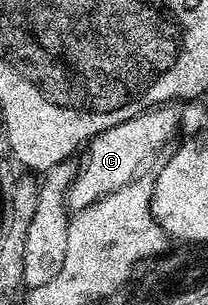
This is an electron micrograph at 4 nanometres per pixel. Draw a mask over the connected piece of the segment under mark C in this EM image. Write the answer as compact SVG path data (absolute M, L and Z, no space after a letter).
M173 104L155 106L151 110L144 110L131 120L123 120L123 124L115 124L90 138L80 155L82 158L76 167L73 183L69 186L68 209L76 212L87 208L103 196L134 181L138 177L137 169L156 150L163 149L172 140L173 133L181 122L181 114L177 109L178 107Z

